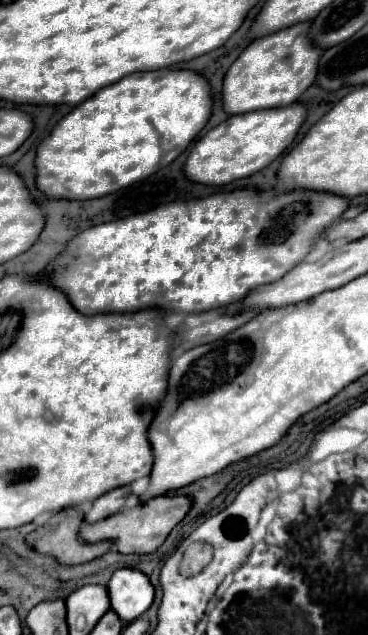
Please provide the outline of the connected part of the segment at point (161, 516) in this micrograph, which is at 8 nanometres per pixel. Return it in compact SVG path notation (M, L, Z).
M154 496L144 504L136 504L130 510L118 512L94 524L84 524L80 528L80 536L86 542L100 542L100 540L114 540L116 550L122 554L148 554L154 552L170 534L170 530L188 514L192 508L192 496Z

